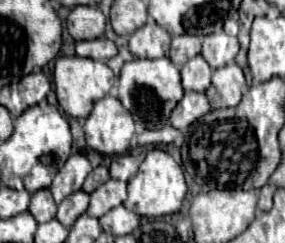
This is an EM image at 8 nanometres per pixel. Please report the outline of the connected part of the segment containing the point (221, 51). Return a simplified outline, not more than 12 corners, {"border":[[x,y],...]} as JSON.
{"border":[[225,32],[203,36],[203,58],[211,68],[229,64],[239,40]]}

